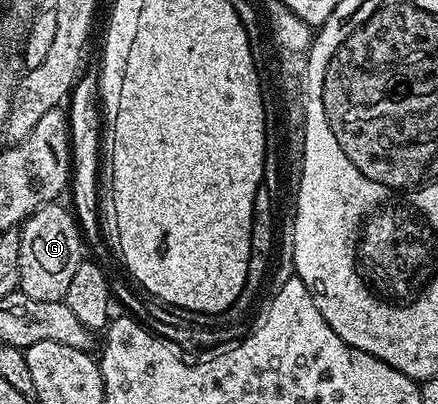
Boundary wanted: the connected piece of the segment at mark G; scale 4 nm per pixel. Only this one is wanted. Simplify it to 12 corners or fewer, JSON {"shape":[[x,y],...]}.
{"shape":[[67,206],[39,207],[19,228],[18,289],[62,301],[82,261]]}

